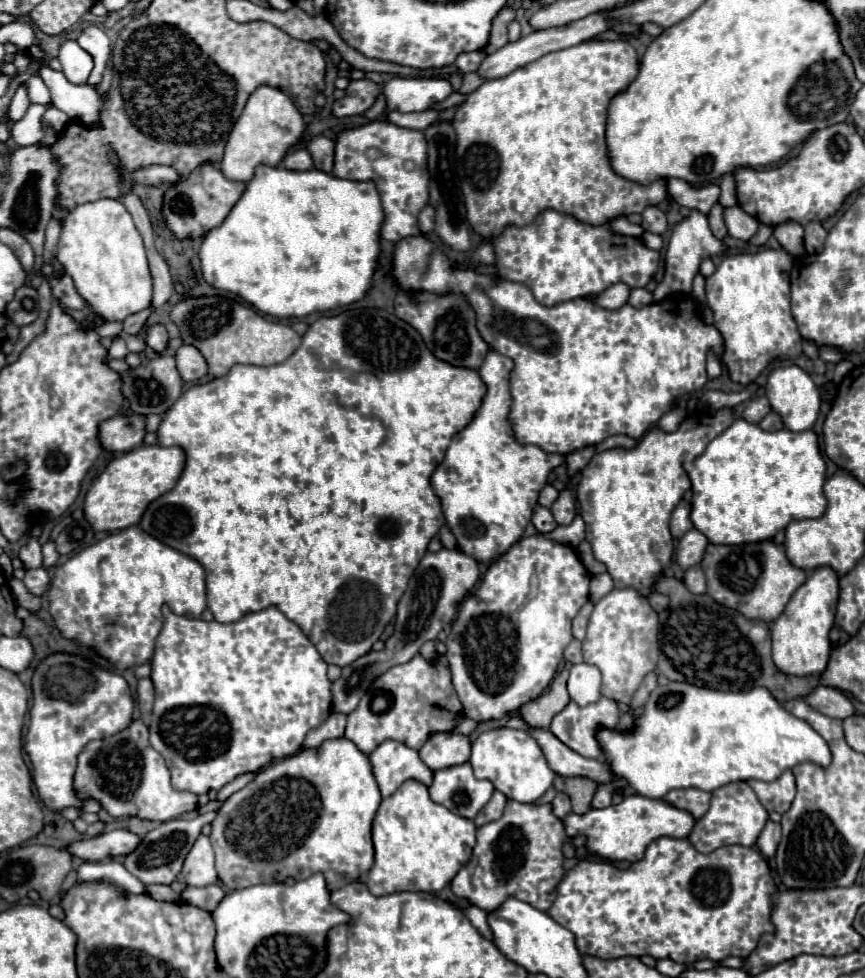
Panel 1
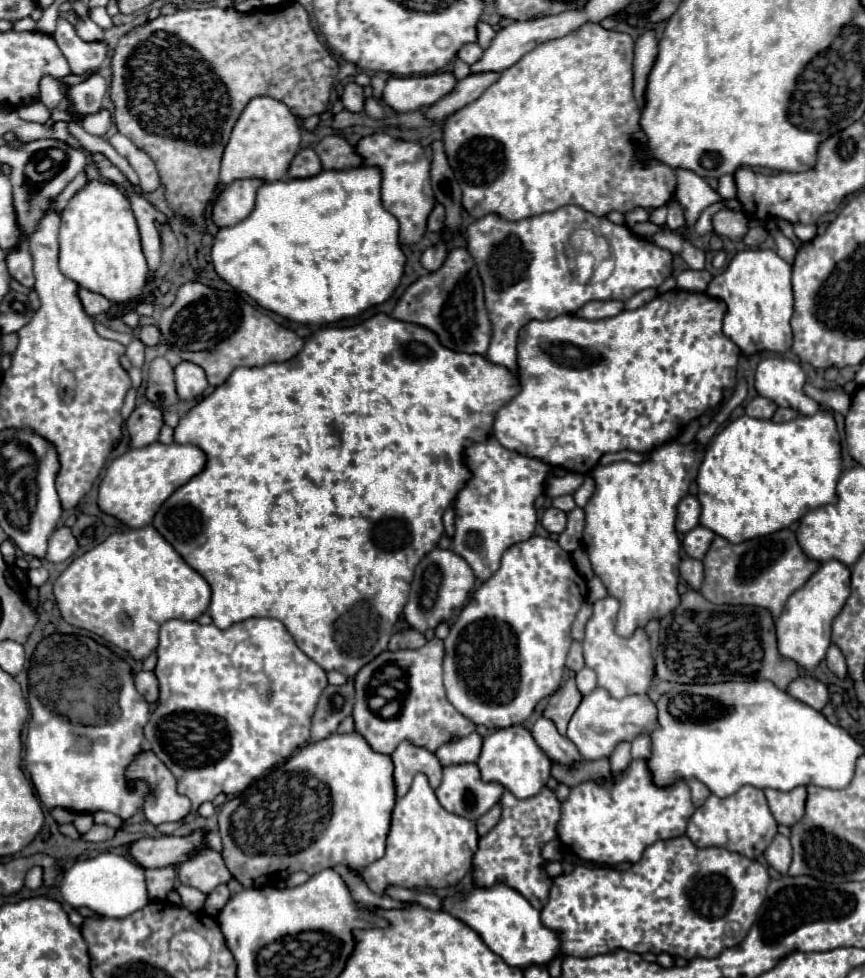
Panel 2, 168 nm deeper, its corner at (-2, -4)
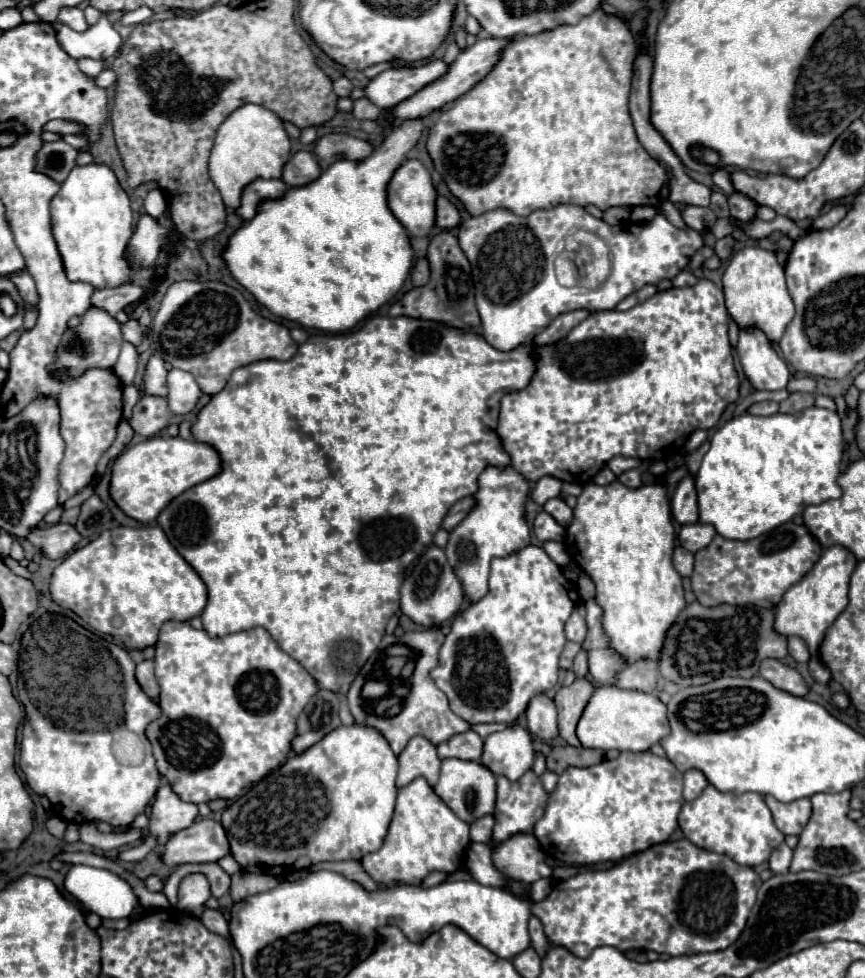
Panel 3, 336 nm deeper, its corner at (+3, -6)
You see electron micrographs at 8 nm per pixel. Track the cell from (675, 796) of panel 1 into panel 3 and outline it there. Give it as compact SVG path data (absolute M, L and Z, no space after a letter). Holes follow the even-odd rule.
M688 769L684 773L684 799L686 801L696 799L704 791L704 787L708 787L708 779L706 779L706 775L702 771Z

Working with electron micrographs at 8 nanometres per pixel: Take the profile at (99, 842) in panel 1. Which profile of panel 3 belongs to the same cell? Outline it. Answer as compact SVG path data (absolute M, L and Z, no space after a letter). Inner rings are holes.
M204 817L192 827L178 831L162 849L162 859L170 867L182 863L212 863L230 855L230 843L220 821Z

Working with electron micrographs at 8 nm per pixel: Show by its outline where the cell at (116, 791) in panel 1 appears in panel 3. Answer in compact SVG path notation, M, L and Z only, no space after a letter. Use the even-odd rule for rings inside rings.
M168 785L160 787L156 801L152 803L150 815L150 835L154 835L164 847L172 835L190 827L198 817L198 807L194 803L184 803Z

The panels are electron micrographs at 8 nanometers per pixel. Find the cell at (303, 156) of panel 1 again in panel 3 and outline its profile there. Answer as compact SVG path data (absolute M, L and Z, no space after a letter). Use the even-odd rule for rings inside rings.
M298 151L286 165L284 165L284 175L282 181L288 187L300 187L316 181L320 177L322 169L318 167L318 161L314 159L312 153L308 151Z

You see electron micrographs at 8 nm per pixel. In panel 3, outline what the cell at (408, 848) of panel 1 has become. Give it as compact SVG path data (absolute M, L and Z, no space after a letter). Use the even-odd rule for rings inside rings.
M416 777L410 785L398 789L396 811L382 849L364 855L360 863L378 885L418 885L430 871L454 873L462 865L468 845L468 823L446 807L424 777Z

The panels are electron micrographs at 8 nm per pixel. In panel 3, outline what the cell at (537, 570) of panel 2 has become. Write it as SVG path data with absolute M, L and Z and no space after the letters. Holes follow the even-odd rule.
M528 545L508 557L492 559L490 593L454 617L452 629L440 649L438 665L430 671L436 687L446 693L450 709L470 725L510 723L518 719L526 711L532 695L544 693L558 683L558 657L566 643L564 623L576 603L576 585L564 579L562 569L546 555L542 547Z

